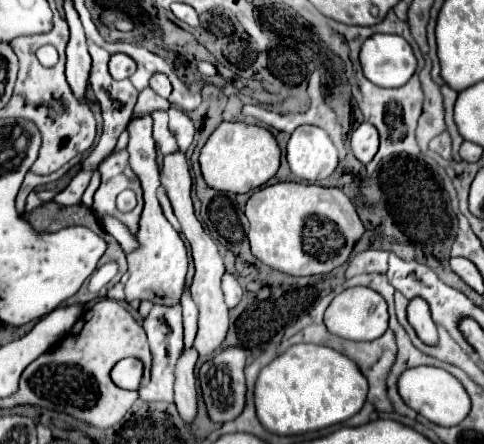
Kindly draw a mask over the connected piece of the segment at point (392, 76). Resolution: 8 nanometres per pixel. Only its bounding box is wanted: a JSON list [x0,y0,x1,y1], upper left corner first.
[360,34,416,88]

